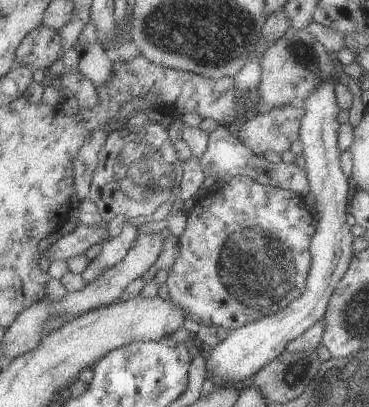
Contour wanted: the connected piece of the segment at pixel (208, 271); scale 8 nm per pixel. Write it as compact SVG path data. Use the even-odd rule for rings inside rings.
M237 175L231 177L231 180L225 182L215 192L209 192L209 194L195 200L193 209L187 212L187 215L187 226L185 232L180 236L180 255L175 264L171 265L166 280L170 299L173 304L180 306L186 312L187 319L195 320L200 325L215 325L232 331L247 323L261 320L269 314L283 310L292 300L303 294L306 288L306 278L312 265L310 244L312 236L316 233L318 222L313 219L311 212L307 210L304 197L300 194L281 187L260 185L252 178Z

